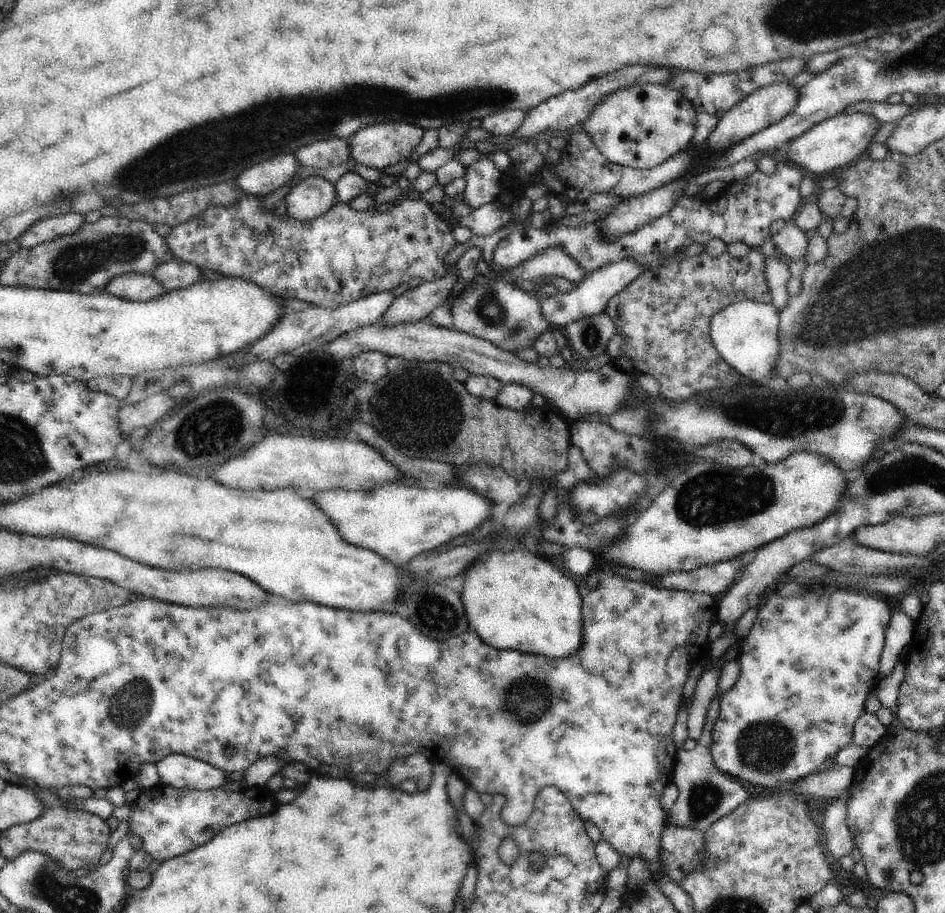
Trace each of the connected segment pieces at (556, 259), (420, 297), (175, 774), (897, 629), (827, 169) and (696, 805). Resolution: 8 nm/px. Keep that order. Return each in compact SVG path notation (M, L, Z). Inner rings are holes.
M562 246L544 248L536 256L528 258L526 262L510 270L510 273L520 280L536 280L546 275L557 275L574 280L577 284L585 276L576 260L573 260L572 256L568 256L568 252L562 250Z
M454 267L442 278L424 281L417 288L408 289L395 298L383 315L382 324L396 326L401 323L416 323L427 320L430 312L444 304L458 282L458 270Z
M168 755L156 764L160 782L177 789L227 789L226 773L207 762L184 755Z
M900 609L891 614L885 630L885 645L881 652L882 678L892 673L900 652L908 647L915 631L914 621L905 611Z
M838 114L828 120L822 120L802 136L792 138L789 144L788 159L790 163L809 171L809 175L833 174L836 170L849 167L867 155L868 144L872 144L880 124L872 114Z
M737 658L724 662L720 670L720 680L718 680L718 694L706 712L706 724L702 728L701 737L692 750L677 749L677 761L671 780L678 787L679 793L672 807L672 824L706 833L717 820L728 816L752 797L752 792L744 787L744 782L725 776L719 768L716 768L710 748L712 726L716 723L719 714L720 697L739 679L739 674L740 665Z

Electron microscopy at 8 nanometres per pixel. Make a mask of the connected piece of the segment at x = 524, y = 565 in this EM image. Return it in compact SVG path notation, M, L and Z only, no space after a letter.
M514 550L510 554L490 552L486 560L476 560L464 572L464 586L460 600L466 610L468 626L474 630L486 644L496 648L512 648L530 654L542 654L552 658L564 658L576 652L582 646L582 598L574 580L564 576L550 562L528 550Z

